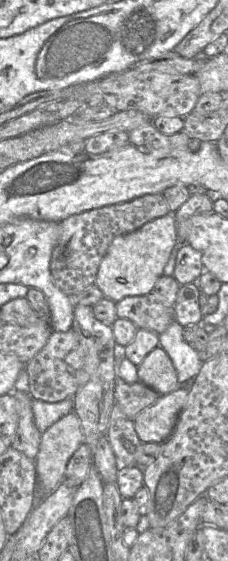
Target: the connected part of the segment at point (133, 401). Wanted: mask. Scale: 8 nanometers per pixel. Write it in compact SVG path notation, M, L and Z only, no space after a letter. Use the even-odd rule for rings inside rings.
M116 376L114 398L122 412L130 419L153 405L161 395L142 381L127 383Z

